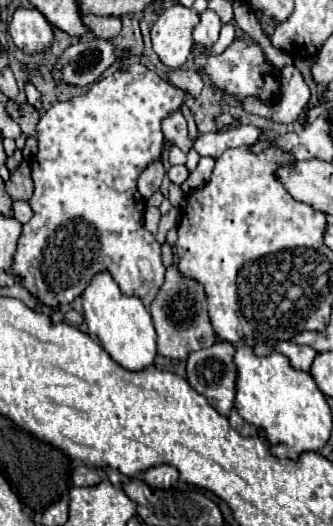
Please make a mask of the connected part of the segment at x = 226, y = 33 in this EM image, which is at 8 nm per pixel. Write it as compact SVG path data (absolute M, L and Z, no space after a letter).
M229 22L229 24L225 24L223 28L221 28L221 36L219 36L219 40L213 44L213 54L221 54L221 50L225 50L231 42L233 42L233 38L235 38L235 26L233 26L233 22Z

